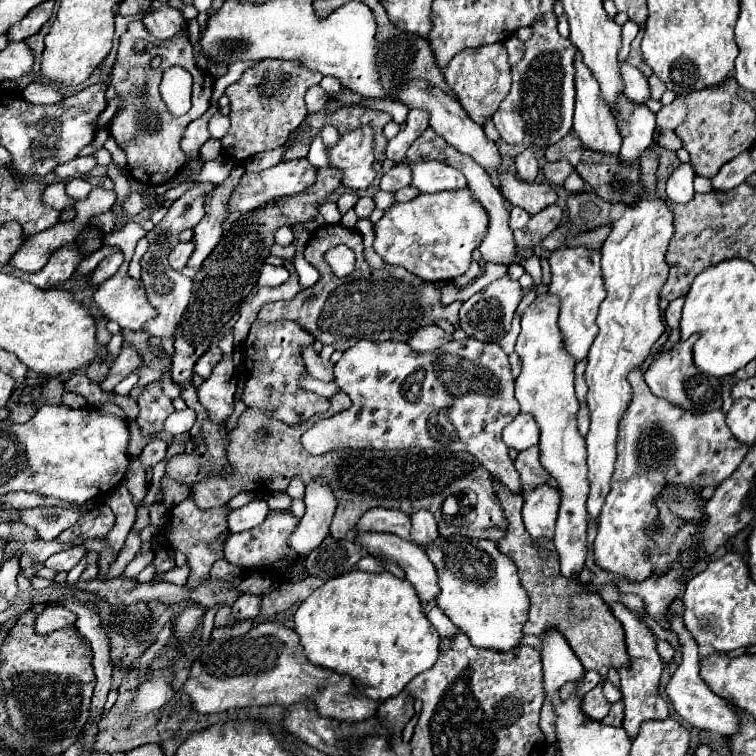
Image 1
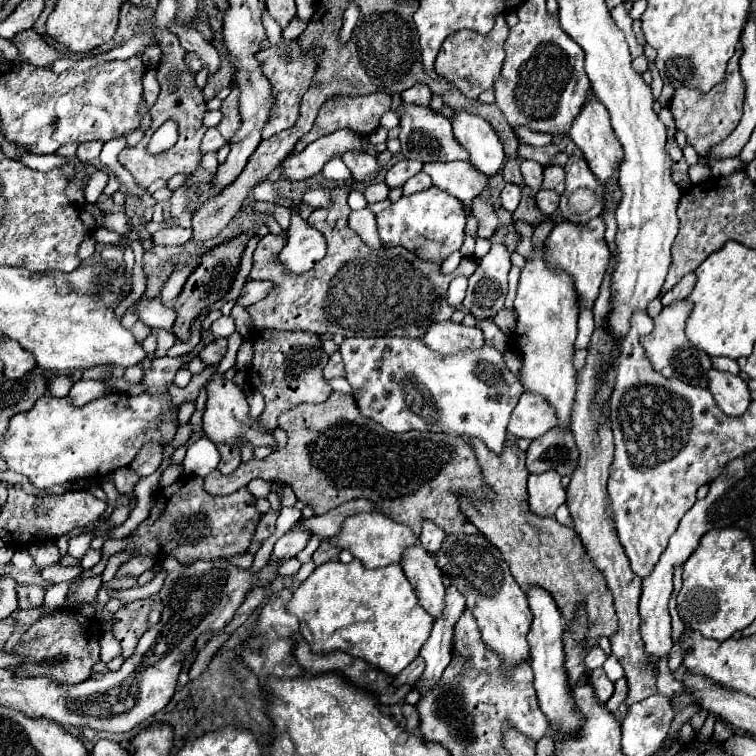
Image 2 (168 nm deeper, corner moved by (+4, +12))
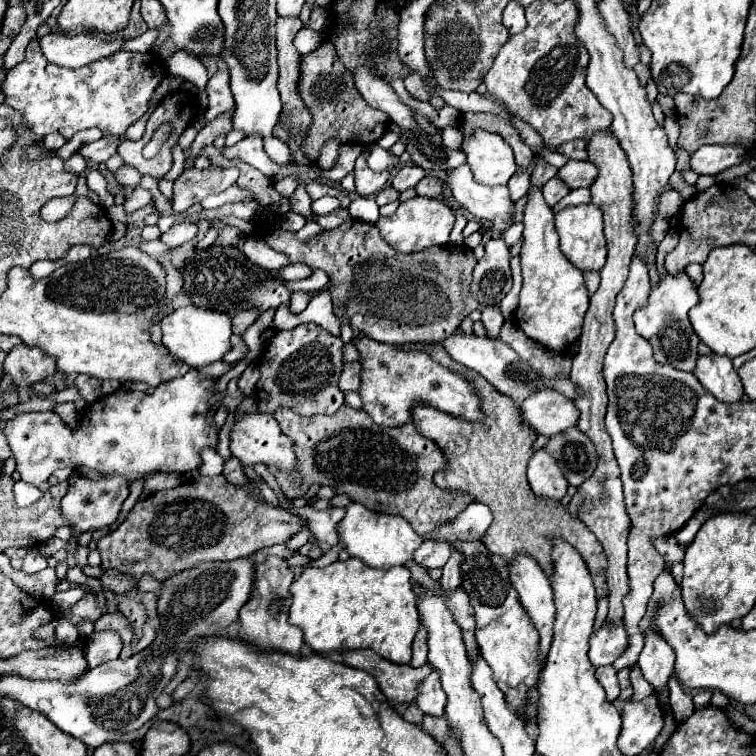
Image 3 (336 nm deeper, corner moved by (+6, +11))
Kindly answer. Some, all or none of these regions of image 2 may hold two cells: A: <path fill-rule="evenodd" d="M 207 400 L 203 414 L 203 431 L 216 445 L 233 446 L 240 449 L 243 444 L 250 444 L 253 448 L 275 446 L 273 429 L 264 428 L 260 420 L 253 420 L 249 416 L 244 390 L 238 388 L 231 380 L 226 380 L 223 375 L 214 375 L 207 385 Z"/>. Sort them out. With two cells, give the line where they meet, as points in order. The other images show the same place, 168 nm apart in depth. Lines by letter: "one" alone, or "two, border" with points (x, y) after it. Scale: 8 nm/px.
A: one

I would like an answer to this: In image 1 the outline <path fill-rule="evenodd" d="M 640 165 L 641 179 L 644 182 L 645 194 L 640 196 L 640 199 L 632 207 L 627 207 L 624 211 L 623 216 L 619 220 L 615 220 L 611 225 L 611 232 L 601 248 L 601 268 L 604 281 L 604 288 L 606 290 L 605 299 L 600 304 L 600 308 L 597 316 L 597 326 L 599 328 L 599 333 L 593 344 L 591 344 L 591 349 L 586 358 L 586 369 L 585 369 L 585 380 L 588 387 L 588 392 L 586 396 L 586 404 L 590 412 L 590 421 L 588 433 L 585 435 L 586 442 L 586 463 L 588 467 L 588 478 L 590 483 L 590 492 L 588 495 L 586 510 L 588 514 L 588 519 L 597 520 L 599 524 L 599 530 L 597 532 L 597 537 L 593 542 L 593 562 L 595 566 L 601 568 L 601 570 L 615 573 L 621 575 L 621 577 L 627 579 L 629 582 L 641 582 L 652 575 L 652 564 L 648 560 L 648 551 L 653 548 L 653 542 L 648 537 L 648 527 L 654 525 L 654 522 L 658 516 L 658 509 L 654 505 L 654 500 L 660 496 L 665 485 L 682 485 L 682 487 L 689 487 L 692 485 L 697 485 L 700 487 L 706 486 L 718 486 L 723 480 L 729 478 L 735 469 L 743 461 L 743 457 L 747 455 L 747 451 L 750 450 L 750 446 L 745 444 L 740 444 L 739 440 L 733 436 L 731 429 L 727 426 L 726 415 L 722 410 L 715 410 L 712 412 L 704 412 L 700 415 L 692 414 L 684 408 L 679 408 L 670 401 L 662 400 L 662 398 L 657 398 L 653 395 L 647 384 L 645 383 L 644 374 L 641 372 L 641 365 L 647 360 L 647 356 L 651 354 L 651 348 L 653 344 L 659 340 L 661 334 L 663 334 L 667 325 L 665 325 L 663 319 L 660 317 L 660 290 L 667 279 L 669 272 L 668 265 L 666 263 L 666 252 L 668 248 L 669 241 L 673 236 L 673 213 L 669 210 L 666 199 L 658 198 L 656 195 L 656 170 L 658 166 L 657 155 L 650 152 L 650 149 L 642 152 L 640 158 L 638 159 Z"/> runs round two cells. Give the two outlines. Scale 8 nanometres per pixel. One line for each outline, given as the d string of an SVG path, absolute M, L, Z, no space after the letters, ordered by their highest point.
M650 149L638 159L645 194L623 216L611 225L611 232L601 248L601 268L606 290L597 316L599 333L586 358L585 380L588 387L586 404L590 412L588 433L585 435L586 463L590 492L586 510L588 519L597 520L612 483L617 460L619 424L632 400L632 387L628 376L640 369L651 354L653 344L659 340L667 325L660 317L660 290L669 272L666 252L673 236L673 213L666 199L656 195L657 155Z
M637 369L628 376L632 400L619 424L611 488L598 518L599 530L593 542L595 566L621 575L629 582L641 582L652 575L648 551L654 545L648 537L648 527L657 519L654 500L664 486L716 487L735 472L750 450L750 446L740 444L733 436L722 410L695 415L657 398L647 387L641 371Z

